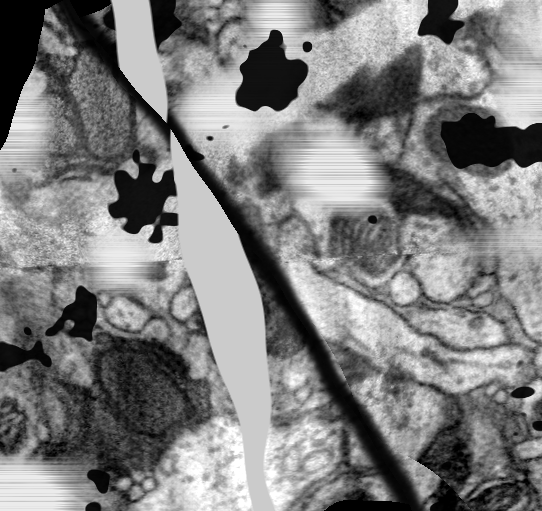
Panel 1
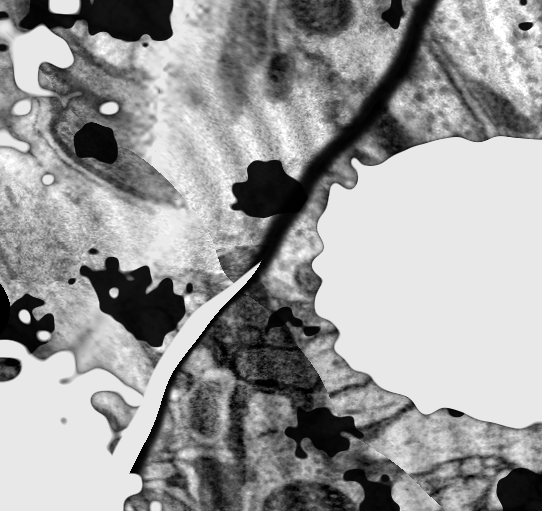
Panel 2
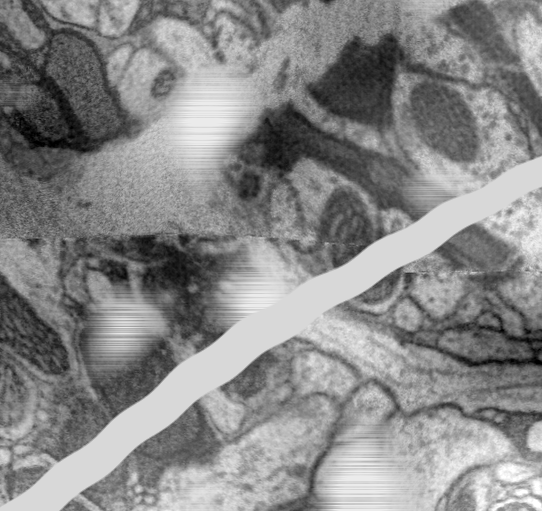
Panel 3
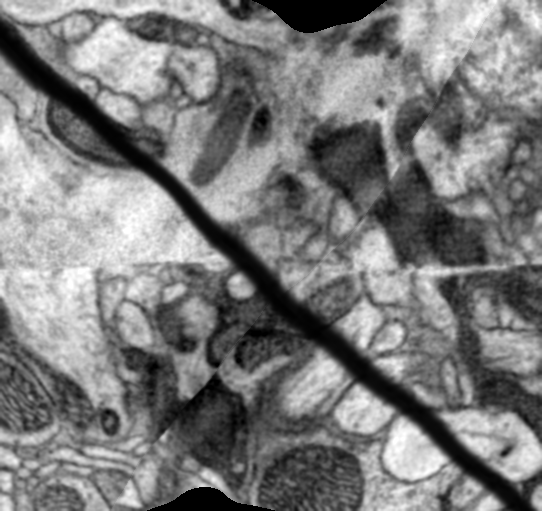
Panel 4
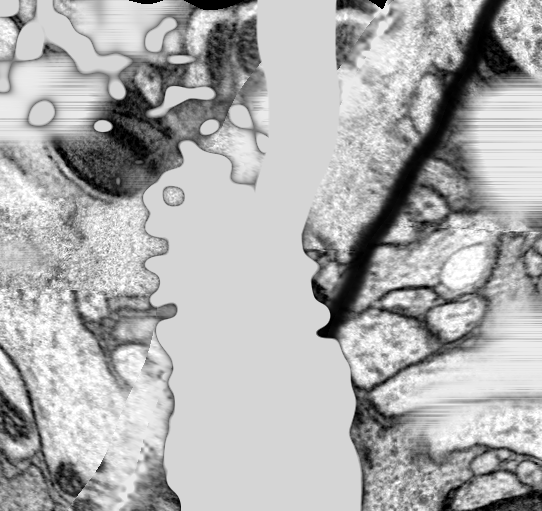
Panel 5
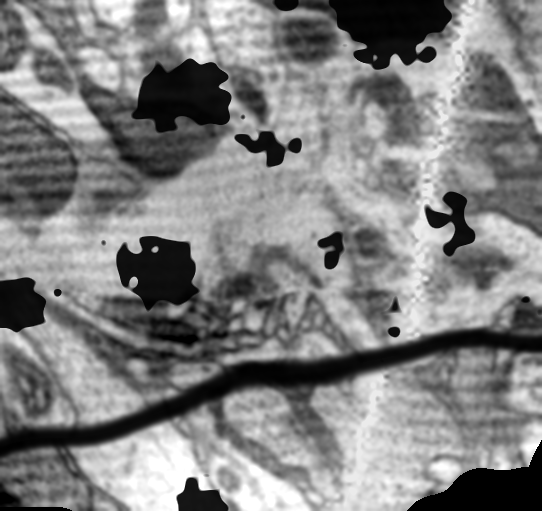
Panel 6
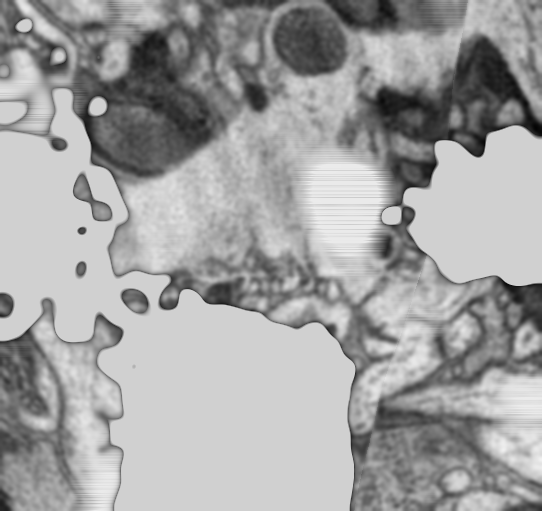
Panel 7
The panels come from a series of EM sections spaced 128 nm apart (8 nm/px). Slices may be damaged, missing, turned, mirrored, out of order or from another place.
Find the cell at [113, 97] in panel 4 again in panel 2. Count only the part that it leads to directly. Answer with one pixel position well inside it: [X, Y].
[113, 50]

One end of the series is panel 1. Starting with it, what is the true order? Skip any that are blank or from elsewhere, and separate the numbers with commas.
1, 3, 4, 2, 5, 7, 6

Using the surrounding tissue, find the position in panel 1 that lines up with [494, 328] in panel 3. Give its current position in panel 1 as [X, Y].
[487, 310]

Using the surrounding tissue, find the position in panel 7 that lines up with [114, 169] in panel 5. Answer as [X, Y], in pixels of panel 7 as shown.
[131, 155]

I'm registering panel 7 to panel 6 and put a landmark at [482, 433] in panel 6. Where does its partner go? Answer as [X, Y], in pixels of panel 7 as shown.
[485, 446]

